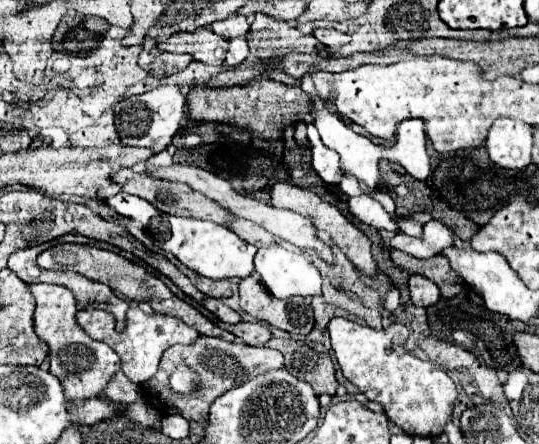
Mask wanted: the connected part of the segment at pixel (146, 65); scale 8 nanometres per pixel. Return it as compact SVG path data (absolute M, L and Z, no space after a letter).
M152 48L150 52L140 52L138 64L144 68L148 74L156 78L166 78L170 74L176 74L184 70L192 62L190 56L186 54L176 54L176 52L160 52L158 48Z

